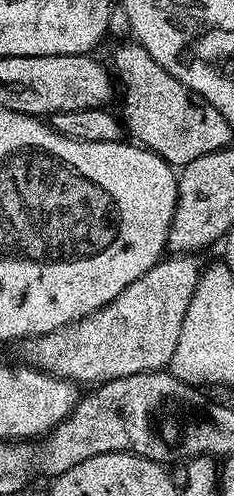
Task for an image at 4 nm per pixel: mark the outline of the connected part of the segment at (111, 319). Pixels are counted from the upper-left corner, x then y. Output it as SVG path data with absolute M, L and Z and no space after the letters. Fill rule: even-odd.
M171 257L171 260L160 261L141 276L141 278L135 282L130 283L128 287L113 301L109 301L100 307L98 311L94 311L92 315L86 315L83 319L78 319L75 323L70 323L67 327L59 327L56 331L50 331L47 335L40 335L30 344L31 347L31 359L36 368L42 372L46 372L48 375L55 375L58 379L66 379L76 385L82 385L82 383L91 383L89 385L100 385L102 383L111 382L114 379L129 377L135 374L145 374L147 372L162 372L164 368L168 366L173 357L173 353L177 349L179 344L179 338L181 337L181 325L185 319L185 313L189 307L189 301L193 297L195 287L199 283L199 277L201 274L201 266L195 257Z

